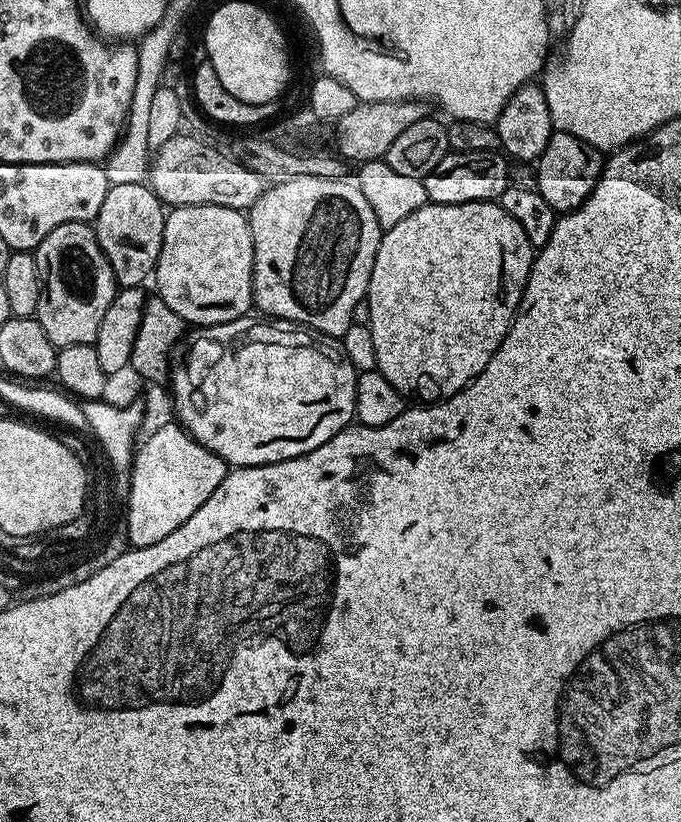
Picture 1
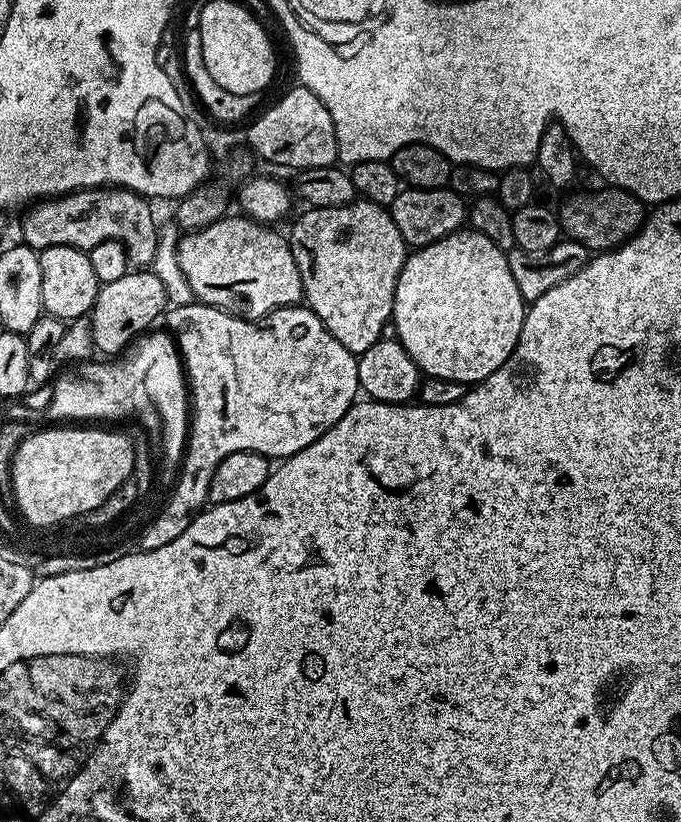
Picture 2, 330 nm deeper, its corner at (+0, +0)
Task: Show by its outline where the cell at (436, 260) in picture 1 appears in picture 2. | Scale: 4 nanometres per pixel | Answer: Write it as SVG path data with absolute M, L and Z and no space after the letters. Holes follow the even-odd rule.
M461 230L452 232L438 242L430 242L426 246L409 251L408 256L404 259L402 274L398 274L398 286L394 290L394 306L392 307L390 324L393 329L396 327L395 339L400 341L400 345L406 350L406 354L410 354L410 358L414 358L414 362L419 366L425 377L446 378L465 386L471 386L480 383L490 374L494 374L494 370L498 370L508 361L514 346L518 342L518 334L522 334L525 311L526 301L518 290L518 282L514 282L514 274L510 274L508 252L503 248L494 246L494 242L490 242L490 238L486 238L486 234Z

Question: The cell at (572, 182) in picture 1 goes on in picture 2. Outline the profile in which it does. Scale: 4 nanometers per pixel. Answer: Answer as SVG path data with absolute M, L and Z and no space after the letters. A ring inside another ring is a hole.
M600 186L597 192L580 192L558 208L560 230L567 239L588 248L589 253L599 254L619 248L636 235L646 219L646 205L634 194L622 188Z

